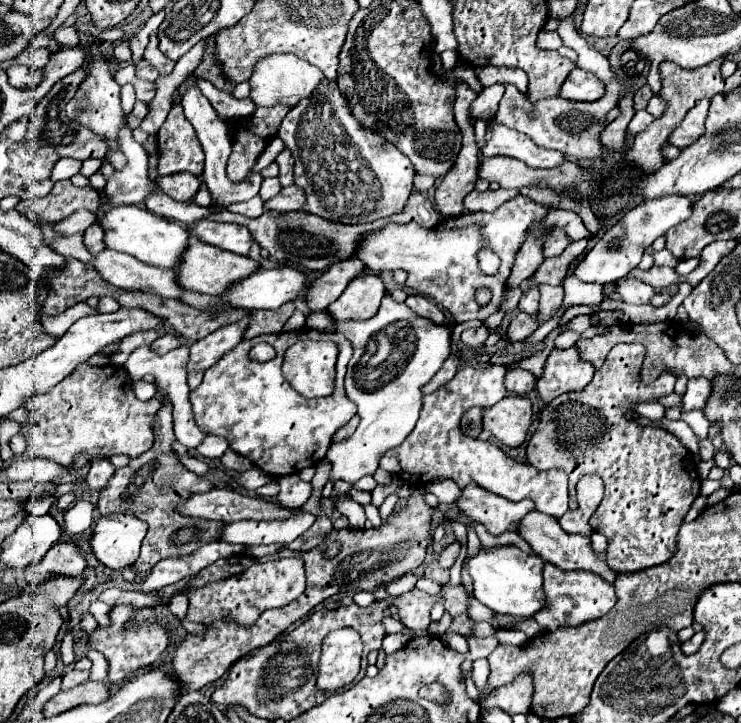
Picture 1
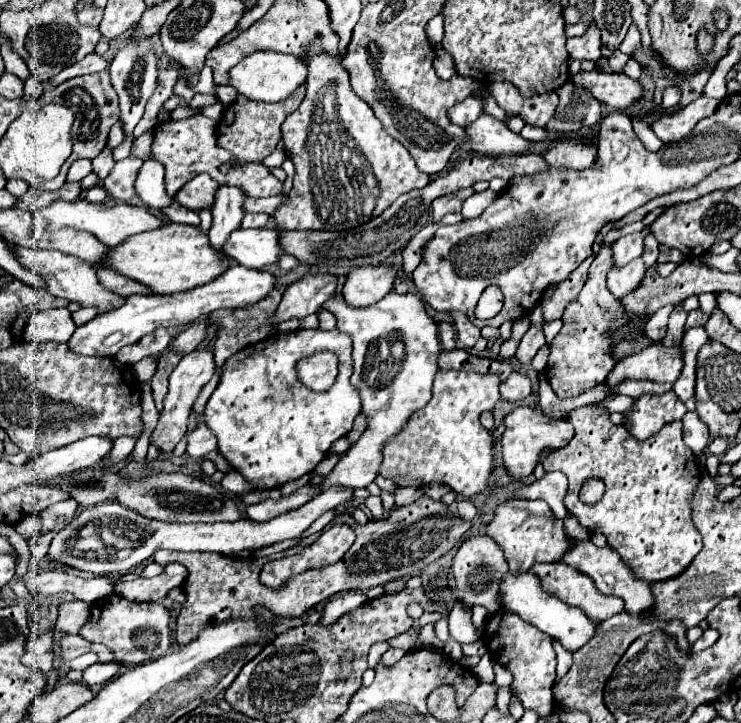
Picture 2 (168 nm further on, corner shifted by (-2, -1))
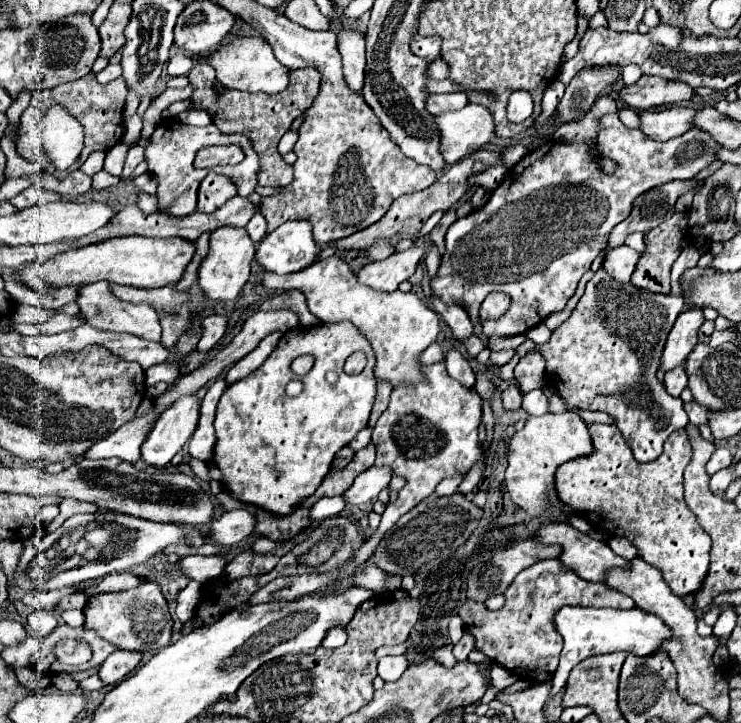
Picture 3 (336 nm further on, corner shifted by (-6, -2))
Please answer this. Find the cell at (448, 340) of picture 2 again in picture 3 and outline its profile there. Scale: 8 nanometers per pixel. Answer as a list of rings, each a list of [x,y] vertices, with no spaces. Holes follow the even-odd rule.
[[[451,350],[451,352],[445,356],[445,364],[447,364],[449,376],[455,378],[459,384],[463,384],[463,386],[469,388],[469,390],[475,386],[475,374],[473,374],[473,370],[469,368],[467,360],[461,356],[461,352]]]

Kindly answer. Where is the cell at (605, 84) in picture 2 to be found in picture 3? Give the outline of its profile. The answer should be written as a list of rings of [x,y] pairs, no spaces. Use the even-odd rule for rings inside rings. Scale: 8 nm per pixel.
[[[641,76],[637,84],[625,86],[619,96],[623,102],[635,110],[651,110],[659,106],[673,106],[681,102],[689,102],[695,96],[695,88],[685,82],[657,78],[657,76]]]

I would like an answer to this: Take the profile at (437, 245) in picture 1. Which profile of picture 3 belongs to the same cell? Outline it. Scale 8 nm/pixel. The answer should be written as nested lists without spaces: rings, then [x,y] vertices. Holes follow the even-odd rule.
[[[605,114],[599,118],[595,150],[599,152],[599,156],[611,158],[615,162],[613,174],[601,172],[595,156],[585,144],[567,144],[563,140],[549,140],[521,158],[519,164],[515,164],[505,174],[503,184],[499,184],[491,192],[491,198],[485,206],[473,210],[469,216],[459,218],[449,226],[445,236],[447,252],[443,256],[437,278],[431,280],[433,294],[437,294],[447,304],[455,304],[457,300],[465,302],[469,316],[475,318],[477,308],[489,292],[503,292],[511,298],[511,306],[499,320],[485,322],[483,332],[487,336],[499,338],[525,334],[527,330],[543,322],[549,314],[565,308],[567,300],[577,288],[577,282],[591,268],[593,260],[603,250],[607,250],[613,226],[623,222],[623,218],[631,212],[633,200],[637,196],[665,182],[691,180],[699,170],[707,168],[713,162],[719,144],[707,132],[697,128],[691,128],[683,136],[669,142],[653,142],[641,130],[625,128],[617,114]]]

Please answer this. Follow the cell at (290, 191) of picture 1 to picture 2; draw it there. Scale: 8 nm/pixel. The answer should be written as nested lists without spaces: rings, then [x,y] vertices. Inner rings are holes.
[[[273,195],[273,197],[263,197],[263,199],[251,199],[247,197],[245,203],[243,203],[243,209],[245,211],[251,211],[251,213],[275,213],[275,209],[285,201],[287,195]]]

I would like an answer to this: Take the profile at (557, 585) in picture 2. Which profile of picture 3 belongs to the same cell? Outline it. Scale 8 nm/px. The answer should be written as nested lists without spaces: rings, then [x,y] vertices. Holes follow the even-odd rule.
[[[541,560],[531,568],[517,574],[513,584],[505,590],[505,606],[501,610],[487,610],[483,602],[467,600],[459,616],[465,622],[467,632],[475,638],[475,650],[483,652],[495,664],[501,664],[509,672],[529,678],[533,682],[549,682],[559,664],[561,636],[553,630],[553,614],[561,606],[591,606],[591,608],[633,608],[635,602],[605,586],[585,582],[571,570],[563,570],[559,560]],[[519,632],[527,632],[521,634]]]

